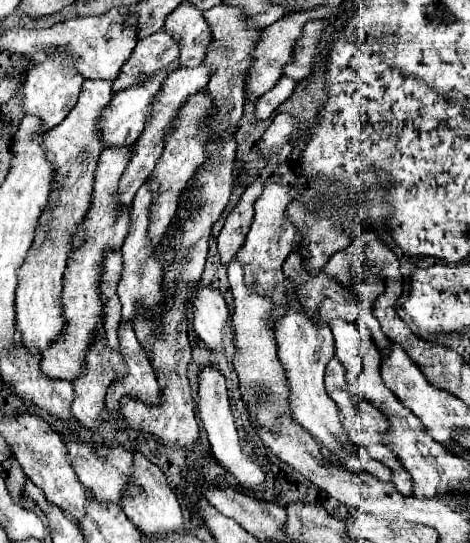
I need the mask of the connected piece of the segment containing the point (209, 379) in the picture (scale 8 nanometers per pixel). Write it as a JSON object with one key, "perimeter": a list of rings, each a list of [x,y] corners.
{"perimeter":[[[205,365],[201,367],[199,371],[199,389],[197,389],[197,395],[199,395],[199,403],[197,403],[197,409],[199,409],[199,417],[203,421],[203,427],[207,431],[207,437],[209,437],[209,443],[211,443],[211,453],[213,457],[229,471],[235,475],[235,479],[251,489],[251,491],[257,491],[263,481],[265,481],[265,473],[263,469],[257,465],[257,463],[251,463],[243,451],[241,451],[241,445],[239,445],[239,435],[237,435],[237,427],[235,427],[235,419],[233,419],[233,413],[231,413],[231,405],[229,405],[229,399],[227,399],[227,387],[225,387],[225,377],[221,375],[221,371],[215,367],[215,365]]]}

